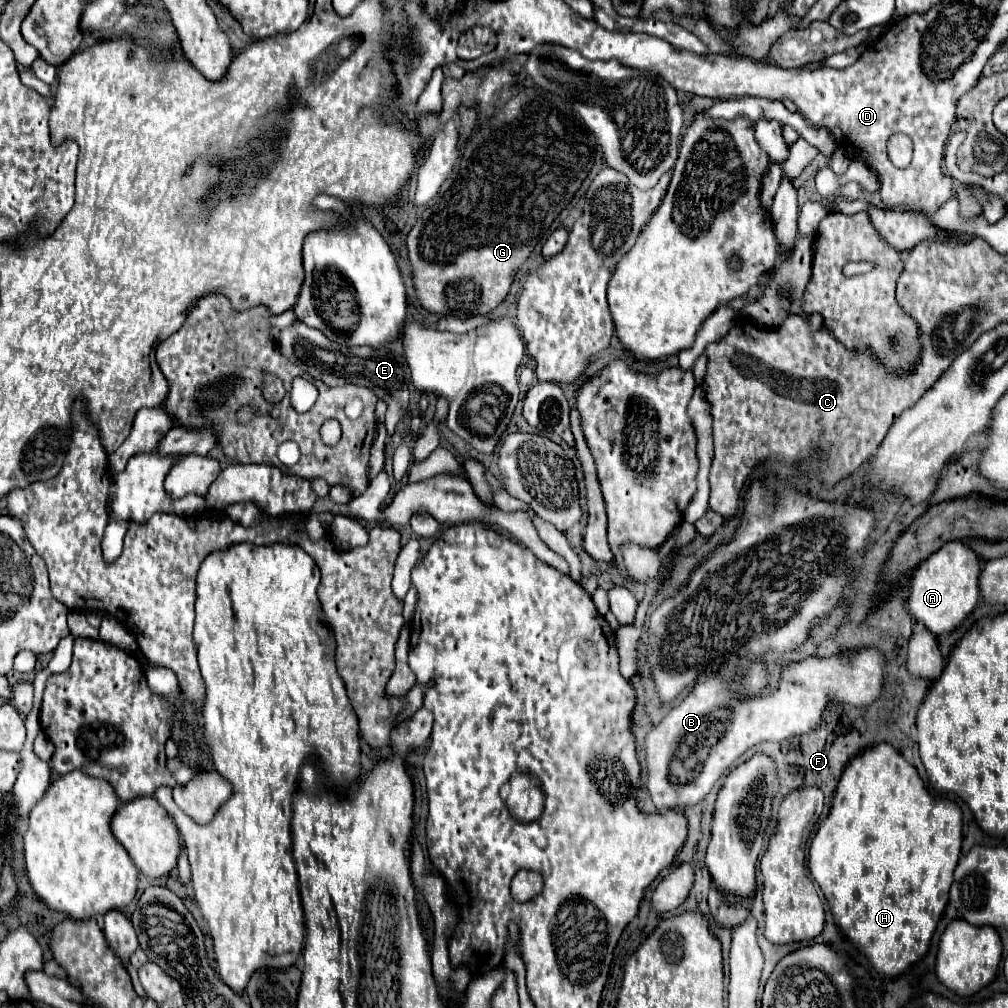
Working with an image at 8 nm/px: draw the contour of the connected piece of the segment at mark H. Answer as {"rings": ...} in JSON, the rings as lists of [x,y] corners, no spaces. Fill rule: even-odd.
{"rings":[[[882,742],[878,746],[866,748],[862,754],[852,758],[850,764],[846,766],[846,770],[842,772],[838,788],[834,792],[834,802],[832,802],[830,814],[820,824],[820,828],[818,828],[818,832],[816,832],[814,840],[812,840],[810,856],[808,856],[808,868],[810,868],[810,874],[814,876],[814,880],[818,882],[818,886],[822,888],[822,892],[824,892],[824,896],[826,896],[826,900],[830,904],[830,910],[834,914],[836,924],[852,940],[852,944],[862,954],[866,954],[866,958],[872,962],[872,966],[878,972],[882,972],[886,976],[900,976],[910,964],[920,960],[926,954],[928,946],[930,946],[930,938],[932,938],[932,934],[936,930],[936,924],[938,924],[946,904],[948,904],[948,892],[950,892],[950,886],[952,886],[954,868],[956,868],[956,864],[960,860],[960,848],[962,848],[962,810],[950,800],[930,796],[928,790],[924,788],[924,782],[918,776],[916,768],[912,764],[908,764],[904,760],[904,756],[892,744]]]}

